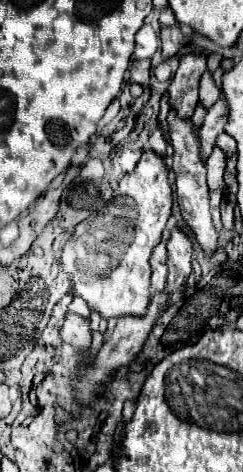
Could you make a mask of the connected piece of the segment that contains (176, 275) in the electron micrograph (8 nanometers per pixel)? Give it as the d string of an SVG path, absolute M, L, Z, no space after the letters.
M173 228L167 250L169 250L169 258L167 258L169 274L167 274L165 292L173 294L183 288L183 284L187 282L187 278L191 274L191 260L193 260L191 238L185 232L181 232L179 228Z

